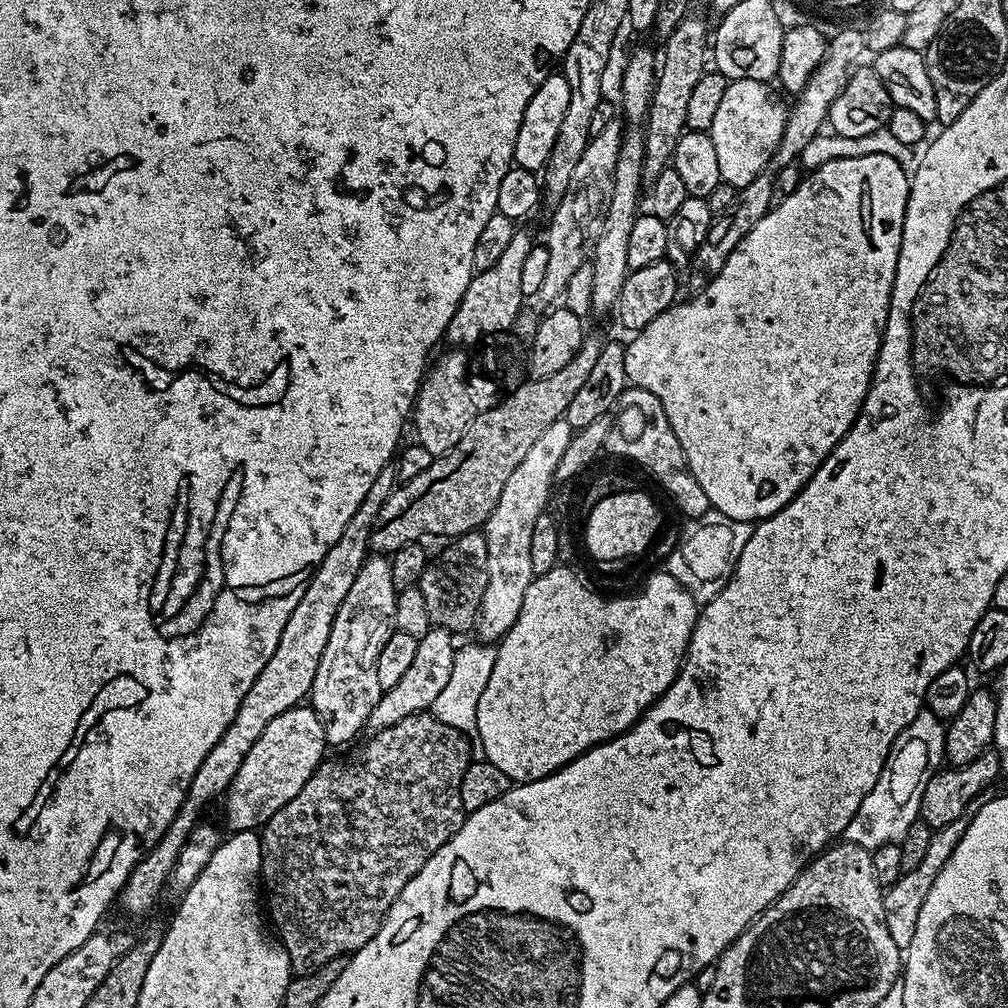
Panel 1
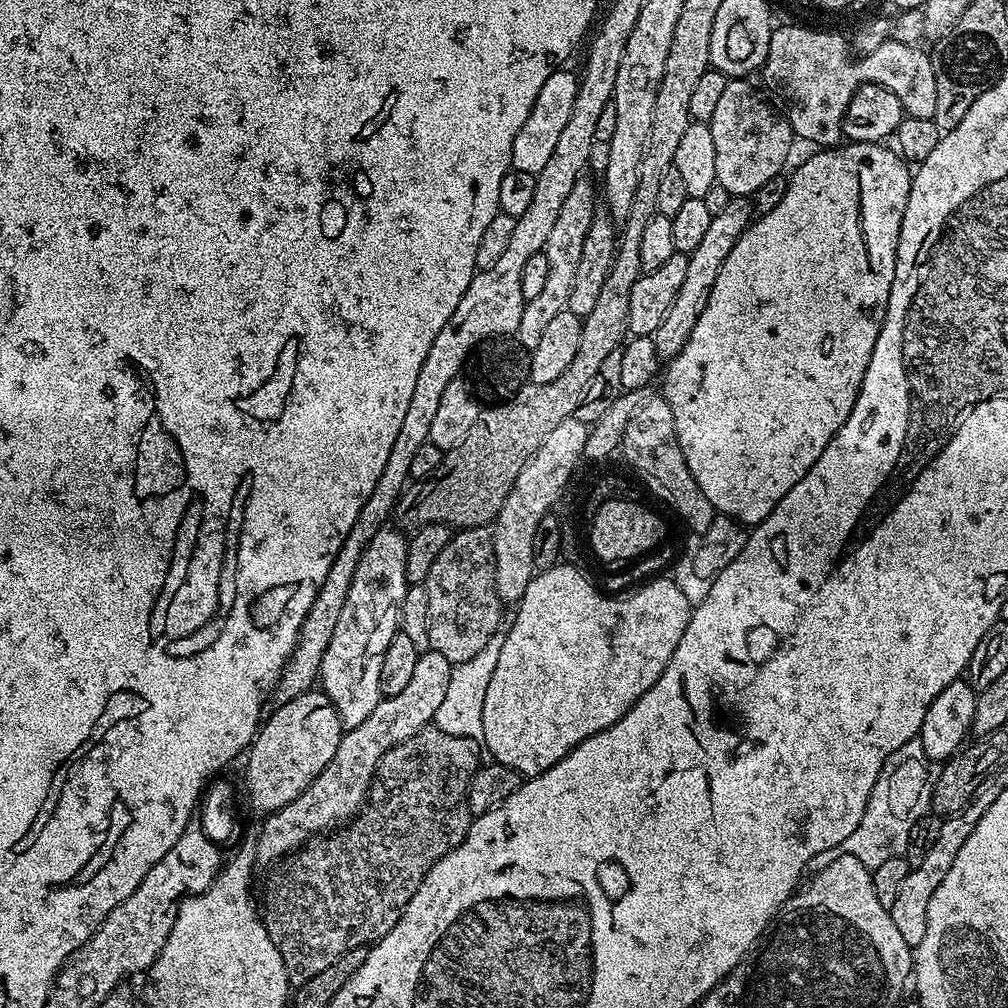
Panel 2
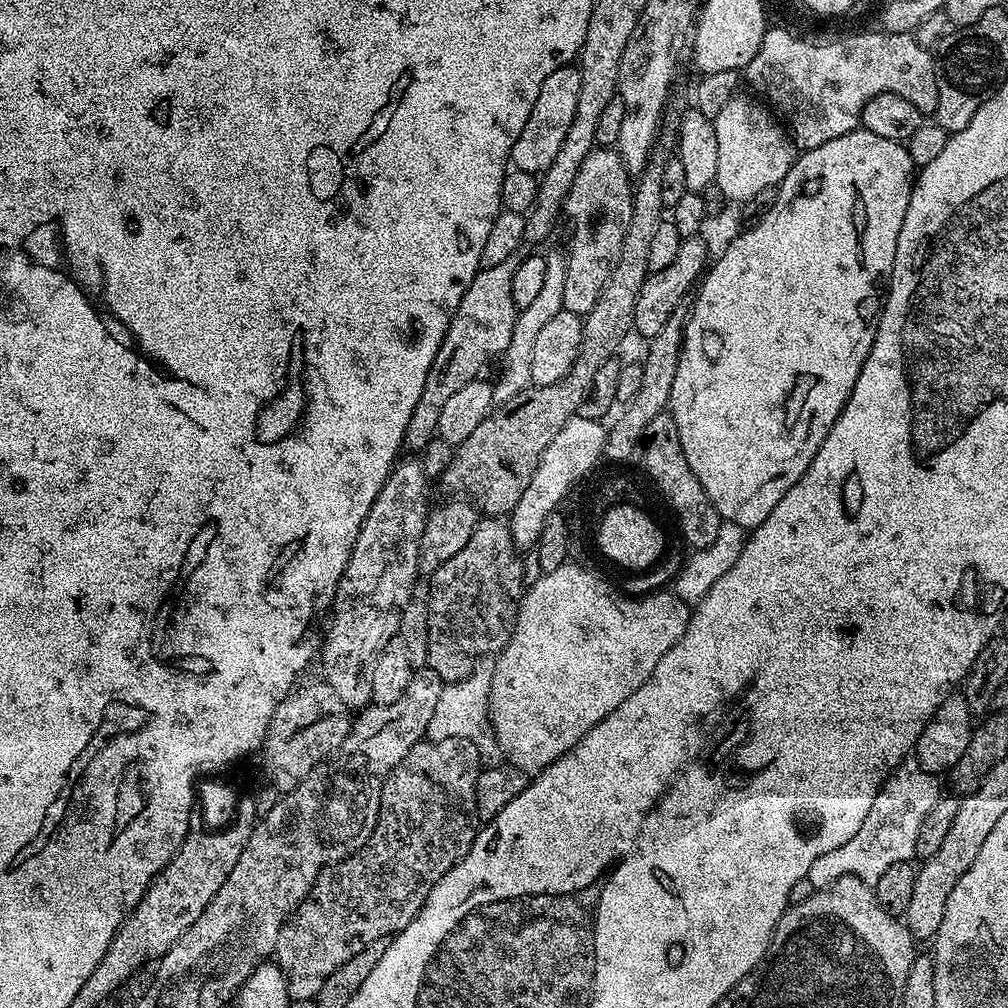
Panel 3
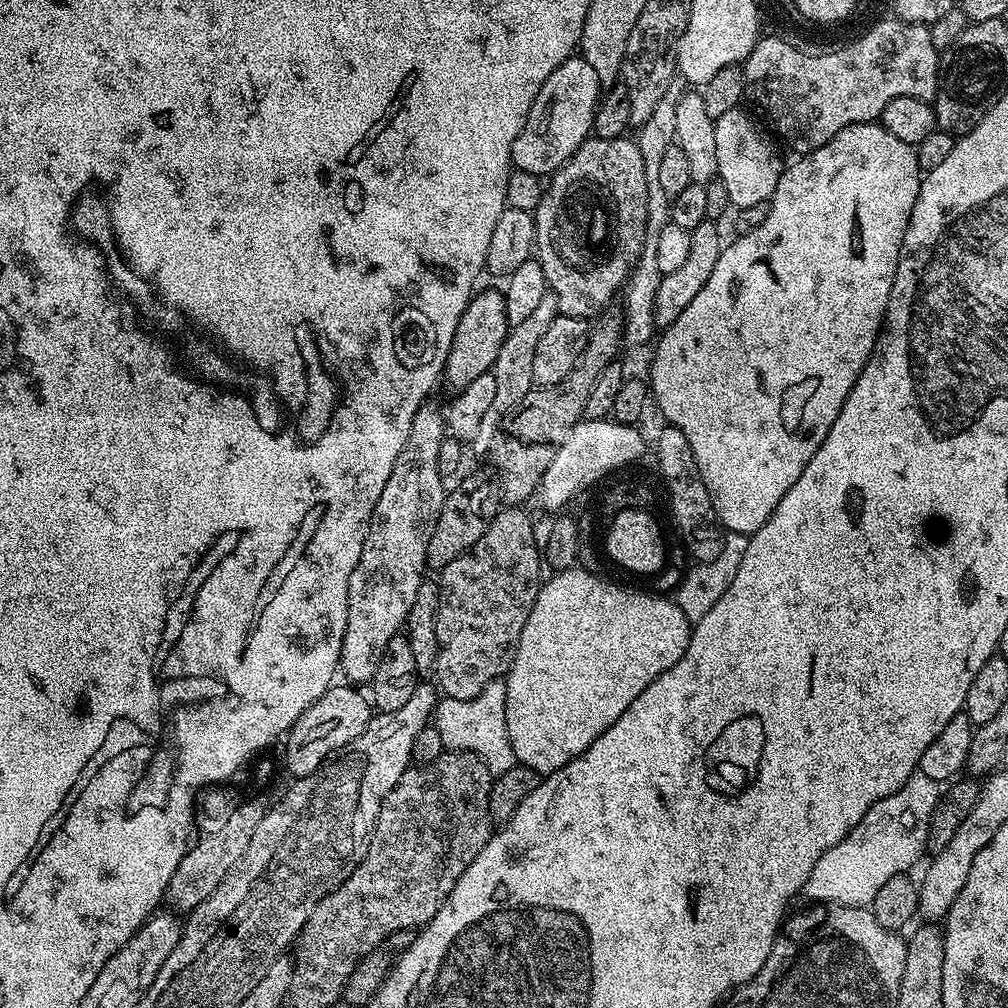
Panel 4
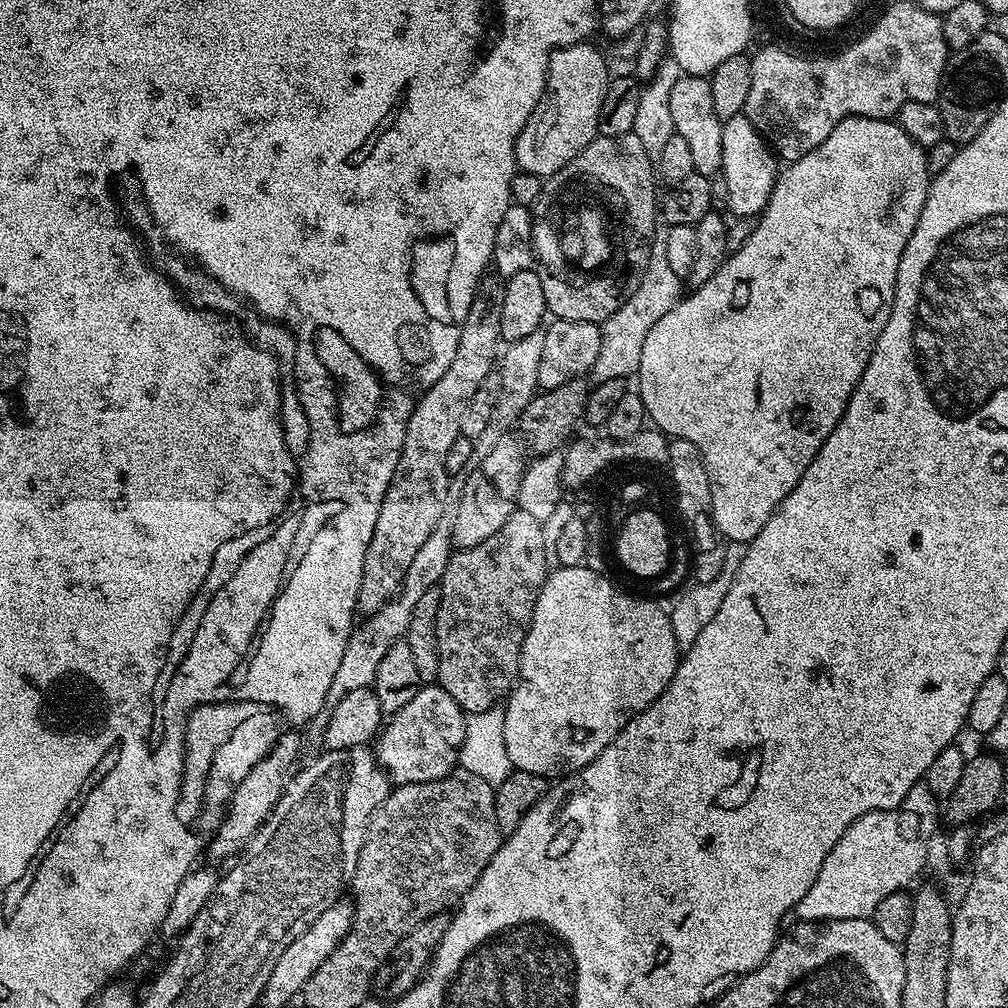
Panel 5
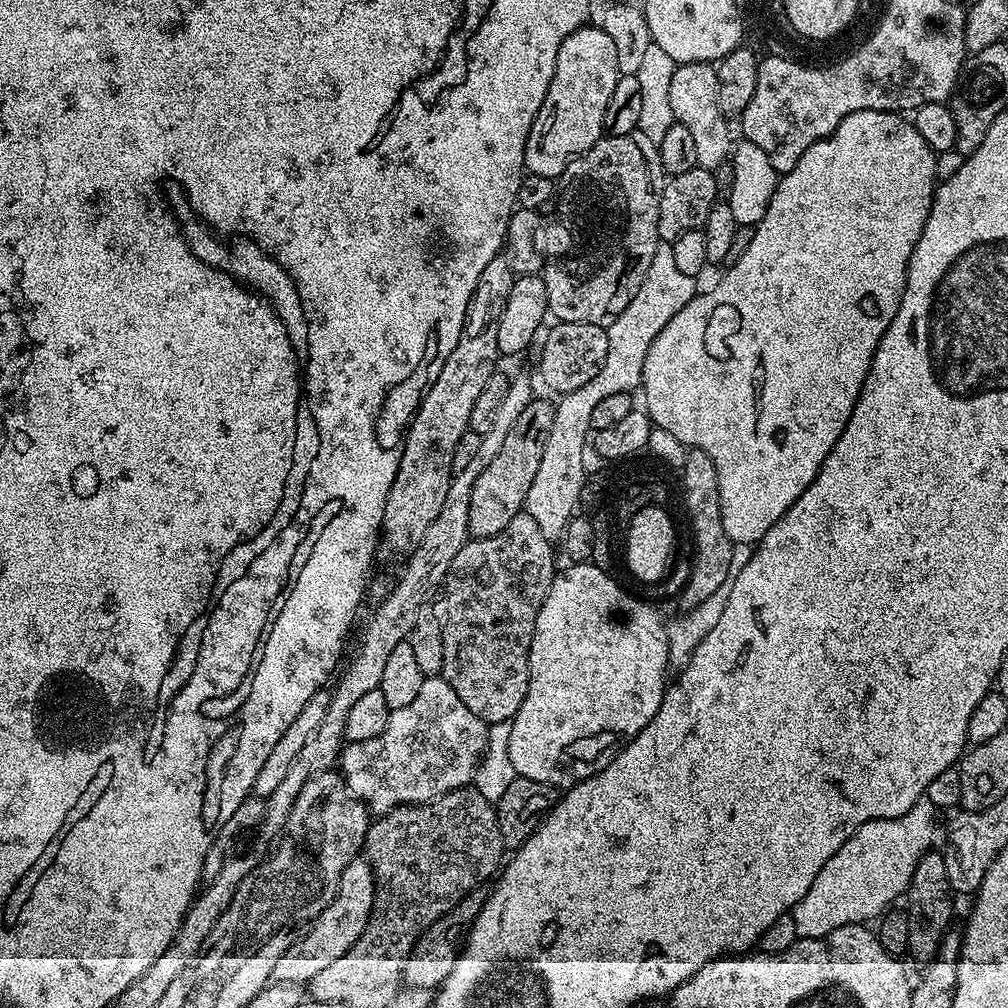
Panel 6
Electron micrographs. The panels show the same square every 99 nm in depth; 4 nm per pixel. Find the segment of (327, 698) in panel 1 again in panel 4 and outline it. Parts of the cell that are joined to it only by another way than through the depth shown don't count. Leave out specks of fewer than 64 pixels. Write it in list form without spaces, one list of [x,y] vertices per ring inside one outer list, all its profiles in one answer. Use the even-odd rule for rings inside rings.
[[[425,402],[414,414],[406,446],[402,446],[402,454],[398,454],[398,462],[394,462],[394,470],[390,470],[390,479],[382,489],[382,498],[374,506],[358,566],[350,574],[339,671],[352,686],[372,681],[390,638],[405,627],[414,594],[426,579],[426,546],[446,495],[436,461],[446,435],[444,413],[441,405],[432,403]]]

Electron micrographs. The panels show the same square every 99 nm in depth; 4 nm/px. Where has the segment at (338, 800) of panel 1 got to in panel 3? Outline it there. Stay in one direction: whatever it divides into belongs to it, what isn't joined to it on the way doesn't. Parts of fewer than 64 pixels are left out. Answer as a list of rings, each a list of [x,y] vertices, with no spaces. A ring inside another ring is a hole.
[[[425,738],[412,747],[406,754],[406,758],[402,758],[402,762],[398,762],[398,766],[394,766],[392,773],[384,779],[384,788],[380,791],[380,814],[376,821],[376,828],[372,831],[372,837],[353,856],[347,856],[339,864],[321,872],[314,882],[314,886],[309,890],[307,898],[292,911],[292,915],[288,917],[278,934],[274,960],[279,964],[282,974],[286,978],[288,994],[292,1000],[315,1001],[318,990],[322,990],[322,982],[326,982],[326,978],[330,978],[330,974],[334,974],[334,970],[338,970],[338,966],[342,966],[342,962],[350,962],[350,958],[354,958],[354,954],[358,954],[363,948],[370,946],[370,942],[391,938],[406,926],[410,926],[412,919],[422,910],[430,890],[434,890],[438,881],[455,866],[458,860],[467,854],[474,842],[478,831],[476,783],[481,770],[482,761],[478,746],[474,746],[474,742],[470,742],[466,738],[442,738],[441,740]]]

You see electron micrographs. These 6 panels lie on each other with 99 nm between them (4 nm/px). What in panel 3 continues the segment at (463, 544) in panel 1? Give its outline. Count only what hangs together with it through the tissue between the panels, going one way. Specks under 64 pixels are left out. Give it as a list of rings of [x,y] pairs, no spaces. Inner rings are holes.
[[[481,518],[476,523],[470,542],[454,554],[454,558],[442,562],[430,577],[430,618],[428,619],[428,663],[427,667],[444,679],[445,684],[453,684],[466,678],[475,670],[481,660],[495,657],[512,637],[518,618],[520,599],[524,597],[524,560],[521,549],[516,547],[507,519]]]

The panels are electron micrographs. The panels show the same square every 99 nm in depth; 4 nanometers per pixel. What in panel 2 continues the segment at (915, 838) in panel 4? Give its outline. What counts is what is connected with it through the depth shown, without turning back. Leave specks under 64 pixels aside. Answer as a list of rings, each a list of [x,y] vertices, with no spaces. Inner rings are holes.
[[[919,738],[898,746],[898,750],[886,758],[882,774],[878,774],[878,782],[874,782],[874,790],[870,790],[858,830],[854,830],[854,834],[850,834],[850,838],[846,838],[839,848],[831,848],[810,858],[807,871],[815,874],[826,870],[826,866],[830,866],[830,862],[834,862],[834,858],[842,853],[858,858],[858,862],[862,862],[869,870],[882,866],[882,862],[890,858],[904,856],[910,842],[910,826],[914,826],[918,818],[929,815],[935,785],[934,762],[926,756]]]

